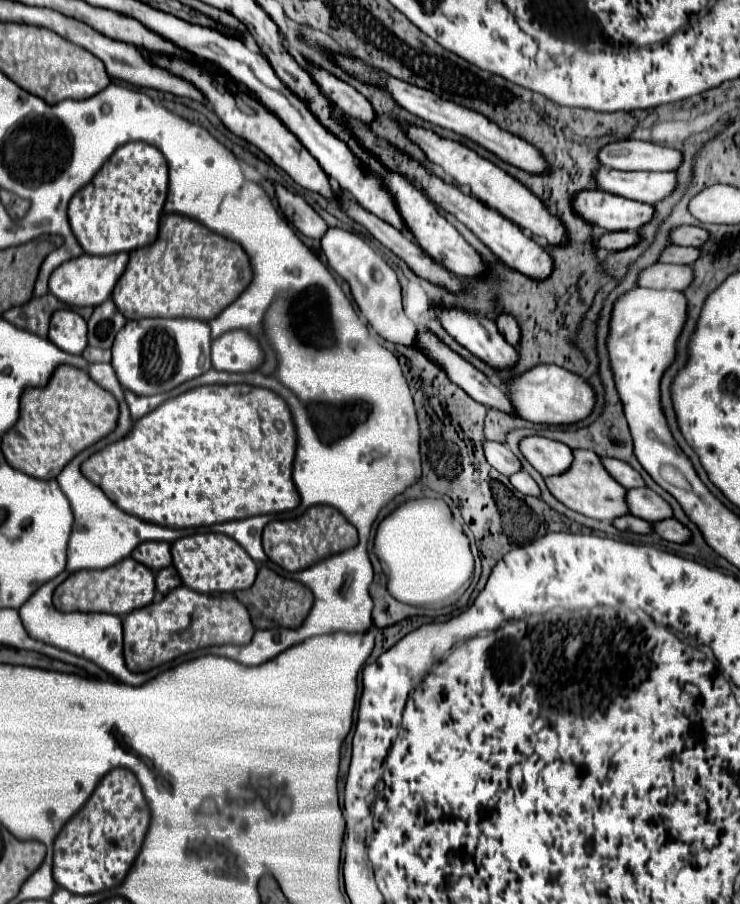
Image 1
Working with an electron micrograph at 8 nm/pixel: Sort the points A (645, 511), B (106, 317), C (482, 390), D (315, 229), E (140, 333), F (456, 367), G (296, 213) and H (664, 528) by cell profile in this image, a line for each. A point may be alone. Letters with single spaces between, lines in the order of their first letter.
A
B
C F
D G
E
H

